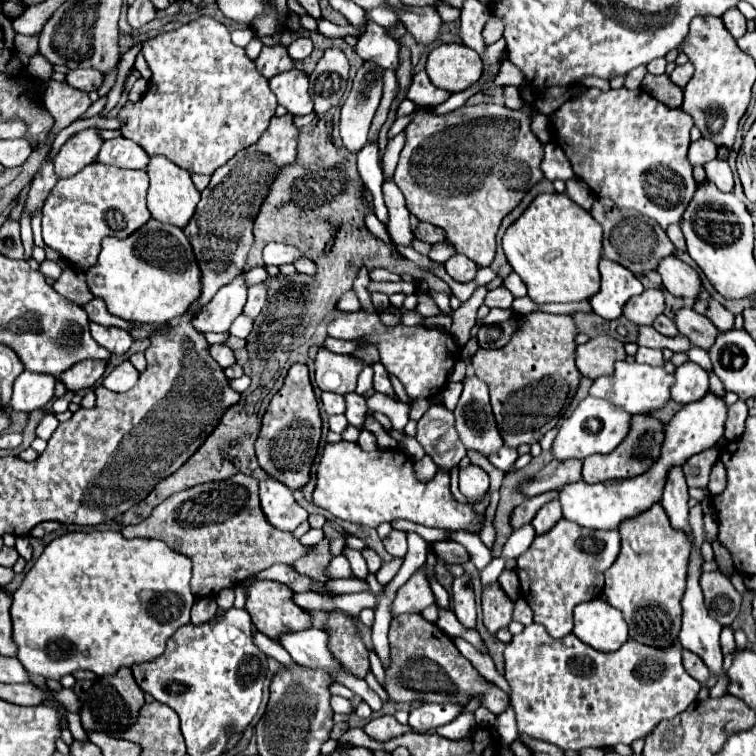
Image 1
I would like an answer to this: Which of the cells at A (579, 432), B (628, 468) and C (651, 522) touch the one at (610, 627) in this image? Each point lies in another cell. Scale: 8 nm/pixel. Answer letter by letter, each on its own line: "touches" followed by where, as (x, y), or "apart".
A: apart
B: apart
C: touches (621, 614)

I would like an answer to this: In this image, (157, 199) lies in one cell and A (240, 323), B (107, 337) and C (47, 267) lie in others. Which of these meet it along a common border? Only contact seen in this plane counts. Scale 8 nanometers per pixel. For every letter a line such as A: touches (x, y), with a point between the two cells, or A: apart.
A: apart
B: apart
C: apart

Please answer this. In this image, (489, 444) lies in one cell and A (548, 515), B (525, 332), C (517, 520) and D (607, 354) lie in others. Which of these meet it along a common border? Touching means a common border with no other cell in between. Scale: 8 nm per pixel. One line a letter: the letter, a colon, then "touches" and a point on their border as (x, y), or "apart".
A: apart
B: touches (491, 406)
C: apart
D: apart

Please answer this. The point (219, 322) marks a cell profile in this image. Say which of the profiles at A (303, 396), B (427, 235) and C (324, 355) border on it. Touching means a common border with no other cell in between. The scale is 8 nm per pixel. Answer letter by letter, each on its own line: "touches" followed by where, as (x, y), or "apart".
A: apart
B: apart
C: apart

